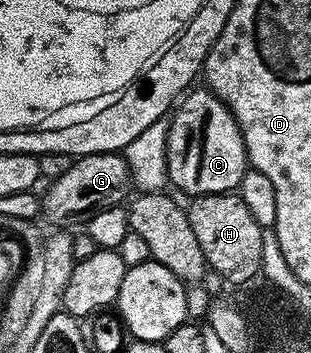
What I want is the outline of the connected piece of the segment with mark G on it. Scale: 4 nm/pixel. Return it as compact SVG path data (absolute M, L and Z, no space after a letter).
M120 152L79 157L72 162L69 170L48 182L49 190L45 197L43 193L40 198L41 213L53 221L69 221L80 213L92 215L98 209L121 205L130 196L129 185L131 189L130 165Z

